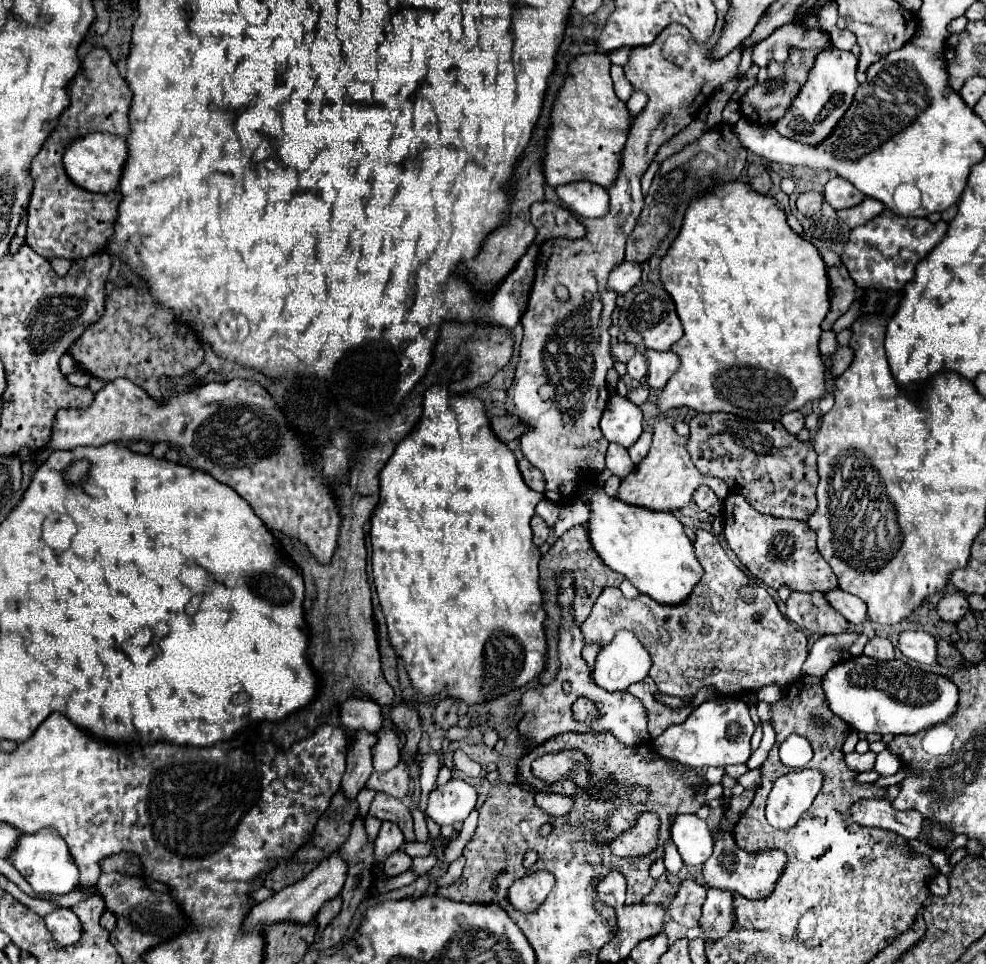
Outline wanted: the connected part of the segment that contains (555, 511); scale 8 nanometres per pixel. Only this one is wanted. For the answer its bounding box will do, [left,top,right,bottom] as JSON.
[537,500,561,528]

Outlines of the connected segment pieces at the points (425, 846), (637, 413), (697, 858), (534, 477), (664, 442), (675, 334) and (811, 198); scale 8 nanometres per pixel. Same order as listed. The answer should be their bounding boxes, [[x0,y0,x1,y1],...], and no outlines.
[[401,840,431,858],[601,396,641,448],[671,814,713,866],[519,456,545,492],[617,418,729,512],[629,284,683,350],[797,192,823,216]]

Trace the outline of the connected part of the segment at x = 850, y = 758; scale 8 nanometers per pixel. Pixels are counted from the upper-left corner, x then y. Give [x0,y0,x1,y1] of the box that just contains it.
[845,750,875,772]

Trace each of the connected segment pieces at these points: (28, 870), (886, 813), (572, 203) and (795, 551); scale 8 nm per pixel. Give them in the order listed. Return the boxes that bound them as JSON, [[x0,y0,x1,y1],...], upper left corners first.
[[9,830,79,896],[847,800,925,838],[557,182,609,218],[723,494,837,592]]

